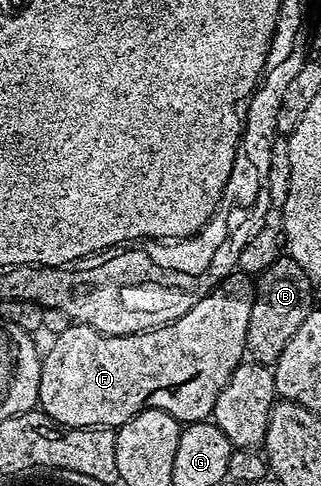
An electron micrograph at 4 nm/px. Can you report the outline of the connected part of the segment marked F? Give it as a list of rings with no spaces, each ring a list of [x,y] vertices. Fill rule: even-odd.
[[[237,270],[225,276],[188,314],[170,324],[150,328],[127,336],[109,336],[92,326],[71,322],[64,334],[53,337],[50,349],[45,349],[40,370],[38,408],[57,424],[68,428],[122,427],[145,408],[164,410],[183,425],[206,422],[213,417],[216,398],[232,378],[236,366],[247,355],[248,318],[252,314],[255,281]]]

